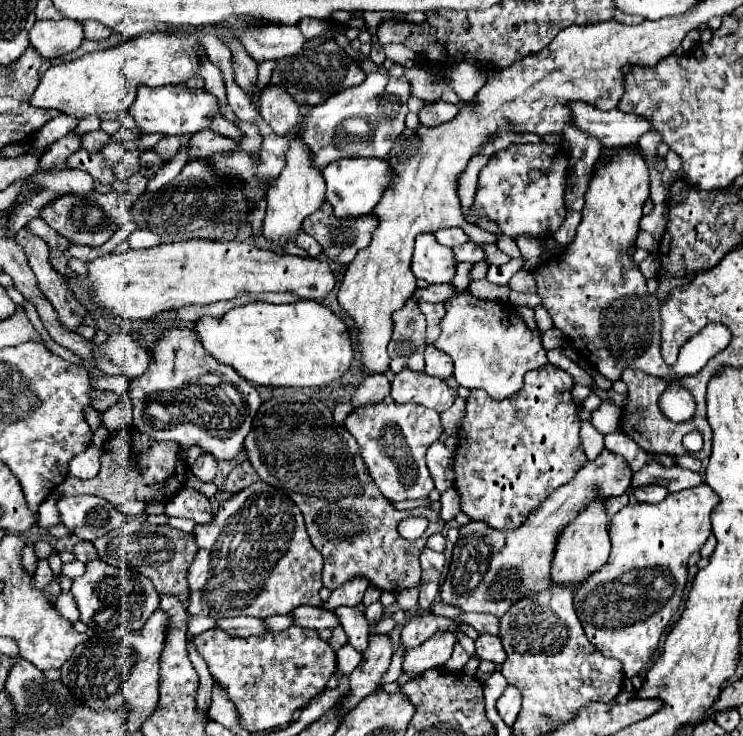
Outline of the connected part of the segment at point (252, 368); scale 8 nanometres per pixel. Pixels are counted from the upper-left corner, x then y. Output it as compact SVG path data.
M297 301L289 305L273 305L273 303L247 303L227 311L223 317L203 317L195 323L197 337L205 351L215 357L219 363L233 367L243 379L253 385L263 387L321 387L331 383L349 369L353 359L353 347L349 341L347 325L331 313L329 307L313 301Z

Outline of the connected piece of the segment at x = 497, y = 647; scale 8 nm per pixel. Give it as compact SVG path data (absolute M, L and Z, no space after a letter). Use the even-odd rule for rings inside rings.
M479 635L475 647L477 647L475 655L481 661L491 661L495 665L501 665L505 661L505 649L501 645L501 639L495 635Z

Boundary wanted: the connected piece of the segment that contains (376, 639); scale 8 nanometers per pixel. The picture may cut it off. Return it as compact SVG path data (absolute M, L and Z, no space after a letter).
M373 635L369 639L369 647L365 649L361 663L349 675L351 693L349 699L345 699L345 707L341 709L343 715L379 687L383 673L389 669L391 657L393 657L393 645L389 635Z

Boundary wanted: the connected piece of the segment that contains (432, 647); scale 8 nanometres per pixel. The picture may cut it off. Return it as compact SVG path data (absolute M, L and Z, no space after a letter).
M437 631L421 647L415 647L413 651L405 653L403 671L407 675L419 675L427 669L441 667L451 657L457 641L457 631Z

